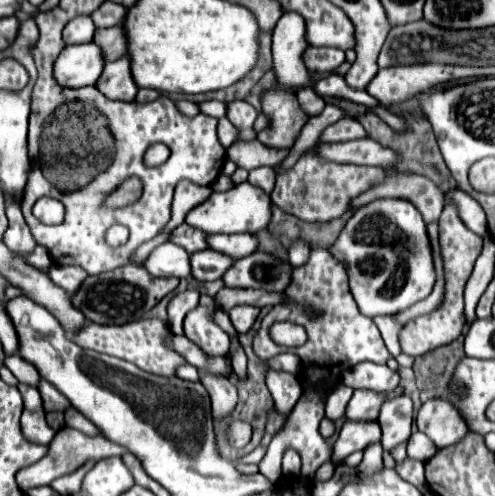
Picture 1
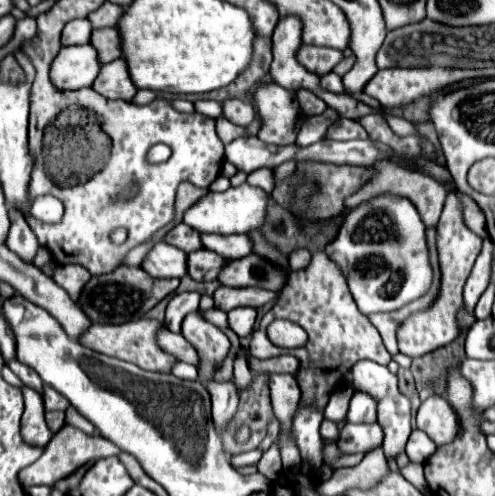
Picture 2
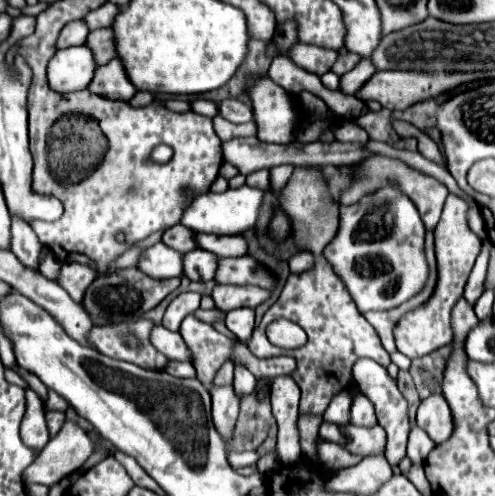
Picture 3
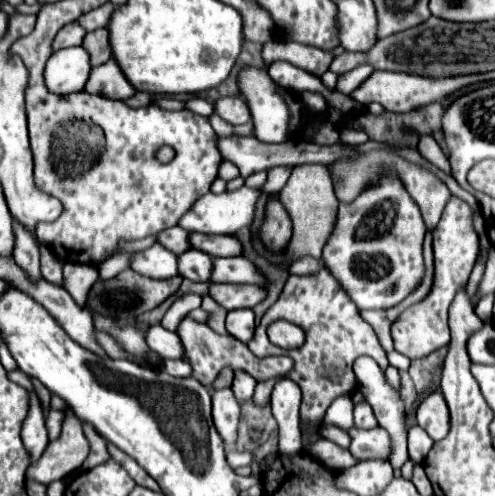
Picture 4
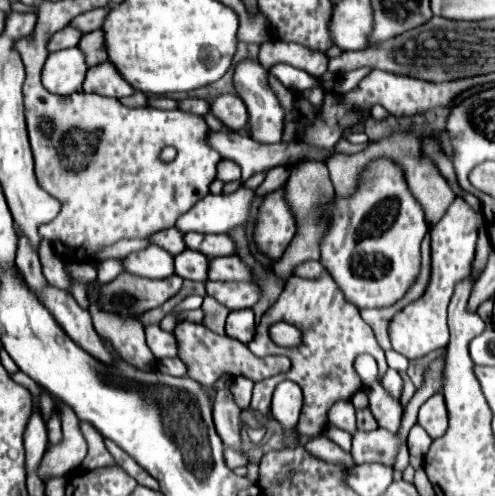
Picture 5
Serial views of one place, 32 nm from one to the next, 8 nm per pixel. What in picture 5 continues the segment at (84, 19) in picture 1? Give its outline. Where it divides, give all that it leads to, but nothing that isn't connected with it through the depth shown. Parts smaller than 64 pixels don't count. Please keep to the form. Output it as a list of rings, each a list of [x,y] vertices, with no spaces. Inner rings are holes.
[[[68,24],[68,26],[62,28],[60,32],[56,32],[56,36],[52,36],[52,40],[50,40],[50,44],[48,44],[48,50],[50,50],[50,52],[56,52],[56,50],[64,50],[64,48],[78,46],[80,38],[82,38],[82,32],[80,32],[78,28],[74,28],[74,26]]]

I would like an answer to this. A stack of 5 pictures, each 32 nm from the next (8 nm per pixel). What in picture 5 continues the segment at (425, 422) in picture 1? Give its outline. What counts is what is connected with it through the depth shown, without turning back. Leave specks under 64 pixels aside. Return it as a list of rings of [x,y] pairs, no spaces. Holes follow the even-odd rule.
[[[438,392],[434,396],[430,396],[418,412],[418,424],[430,434],[430,438],[440,438],[446,434],[448,430],[448,410],[446,410],[446,402],[444,396]]]

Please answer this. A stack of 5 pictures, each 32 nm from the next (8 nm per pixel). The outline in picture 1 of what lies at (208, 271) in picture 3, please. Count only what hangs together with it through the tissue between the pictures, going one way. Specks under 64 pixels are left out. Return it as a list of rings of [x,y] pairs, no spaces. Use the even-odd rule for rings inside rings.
[[[204,250],[192,254],[192,276],[200,282],[220,280],[230,266],[232,266],[232,258],[216,250]]]

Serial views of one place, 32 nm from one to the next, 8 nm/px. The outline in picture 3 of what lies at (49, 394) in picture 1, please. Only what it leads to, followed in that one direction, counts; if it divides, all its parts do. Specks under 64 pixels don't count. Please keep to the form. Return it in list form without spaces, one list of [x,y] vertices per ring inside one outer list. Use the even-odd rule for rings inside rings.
[[[48,390],[48,398],[44,404],[46,404],[46,410],[62,410],[64,412],[68,408],[68,402],[54,390]]]

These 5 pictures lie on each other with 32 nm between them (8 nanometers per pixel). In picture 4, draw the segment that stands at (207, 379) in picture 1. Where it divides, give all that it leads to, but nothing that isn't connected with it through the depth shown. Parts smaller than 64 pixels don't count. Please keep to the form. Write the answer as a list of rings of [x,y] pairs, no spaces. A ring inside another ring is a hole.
[[[232,388],[212,390],[212,418],[224,444],[232,448],[236,442],[236,426],[240,418],[240,404]]]

